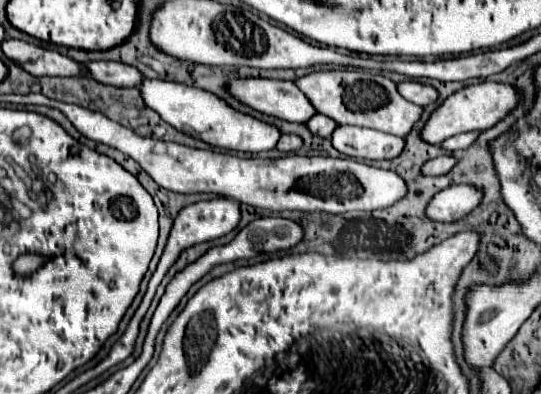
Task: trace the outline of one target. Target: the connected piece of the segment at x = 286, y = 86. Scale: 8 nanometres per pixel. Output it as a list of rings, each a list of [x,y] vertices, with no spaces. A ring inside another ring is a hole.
[[[235,78],[227,82],[227,92],[243,102],[245,106],[265,114],[265,116],[275,116],[285,122],[307,122],[315,114],[315,108],[311,102],[305,98],[305,94],[289,80],[271,80],[271,78]]]

